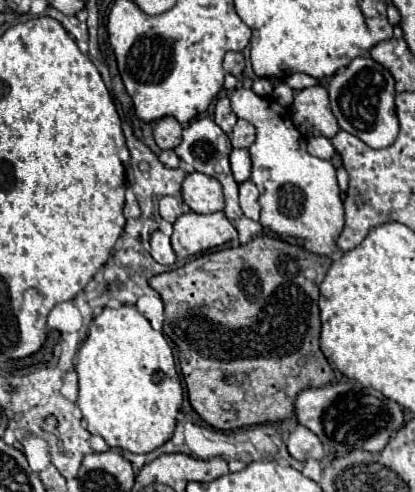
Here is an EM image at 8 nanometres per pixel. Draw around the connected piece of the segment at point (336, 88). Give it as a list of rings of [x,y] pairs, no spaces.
[[[358,56],[342,72],[334,74],[328,82],[330,106],[342,130],[358,136],[370,148],[388,148],[398,136],[398,118],[394,110],[394,78],[392,74],[372,60],[370,56]]]

